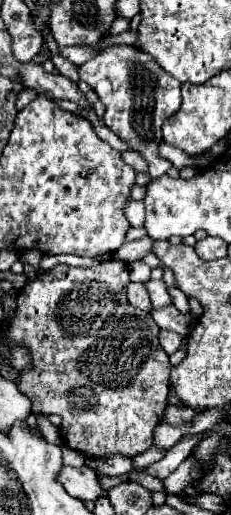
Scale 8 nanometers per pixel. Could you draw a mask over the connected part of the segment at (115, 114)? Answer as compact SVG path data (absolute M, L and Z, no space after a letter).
M110 46L96 58L84 62L80 68L80 80L86 82L106 106L106 126L120 136L132 150L144 156L150 166L150 176L158 178L172 168L170 160L162 160L158 144L162 142L162 124L180 108L180 82L170 74L164 74L152 56L136 46Z

